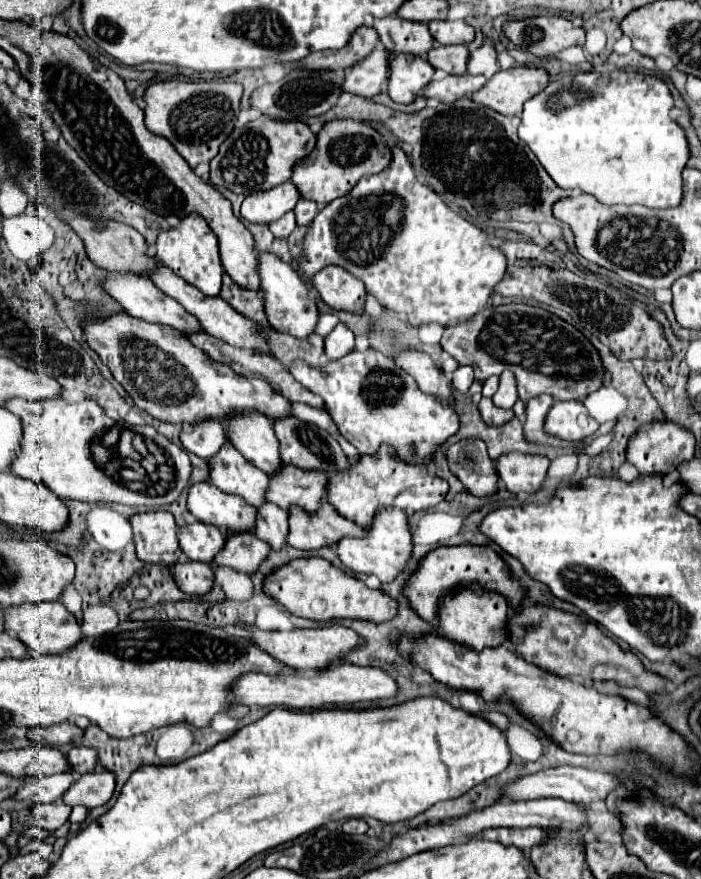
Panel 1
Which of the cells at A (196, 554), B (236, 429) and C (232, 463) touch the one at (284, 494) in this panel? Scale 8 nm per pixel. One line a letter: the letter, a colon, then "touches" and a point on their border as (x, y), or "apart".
A: apart
B: touches (278, 473)
C: touches (267, 490)

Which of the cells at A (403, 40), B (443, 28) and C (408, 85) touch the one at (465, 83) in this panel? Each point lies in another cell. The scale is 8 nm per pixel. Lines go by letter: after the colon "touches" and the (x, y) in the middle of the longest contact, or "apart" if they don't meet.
A: apart
B: apart
C: touches (426, 85)

